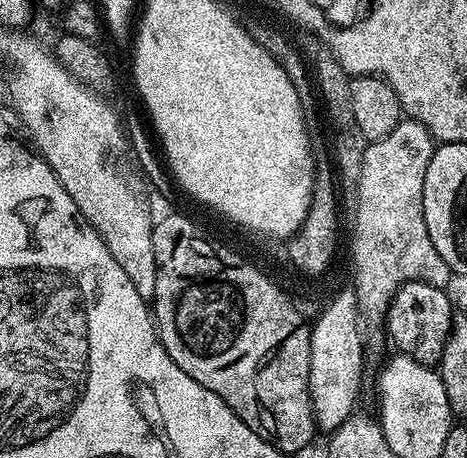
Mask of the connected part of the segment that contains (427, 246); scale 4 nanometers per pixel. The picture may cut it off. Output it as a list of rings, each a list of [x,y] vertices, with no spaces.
[[[405,117],[387,137],[372,140],[363,153],[355,204],[357,216],[353,219],[351,289],[357,295],[358,312],[373,323],[382,322],[393,294],[403,283],[418,279],[436,287],[450,286],[449,266],[439,257],[423,217],[423,181],[434,150],[435,140],[428,129]]]

